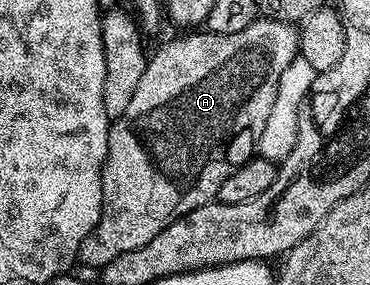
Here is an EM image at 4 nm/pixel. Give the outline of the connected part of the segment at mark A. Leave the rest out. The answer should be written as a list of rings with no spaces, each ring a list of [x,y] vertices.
[[[258,17],[247,29],[239,33],[227,33],[226,35],[191,35],[195,33],[185,33],[182,39],[173,39],[170,43],[165,43],[157,52],[148,56],[145,72],[139,80],[139,85],[135,89],[135,97],[131,97],[131,105],[127,105],[127,113],[123,117],[112,120],[109,129],[109,140],[107,141],[107,157],[101,170],[101,216],[95,225],[93,232],[85,238],[81,246],[79,256],[80,262],[86,263],[89,267],[100,269],[106,267],[119,253],[131,253],[131,249],[139,249],[151,241],[151,237],[156,237],[160,231],[167,229],[169,223],[179,221],[191,209],[199,209],[203,205],[214,202],[219,193],[219,185],[235,173],[239,165],[243,165],[249,159],[254,158],[259,141],[259,133],[263,133],[263,125],[267,125],[267,117],[271,113],[271,105],[275,105],[275,93],[279,89],[279,77],[287,65],[291,65],[293,59],[298,58],[301,46],[301,37],[298,28],[291,23],[284,23],[278,19],[268,17]]]

